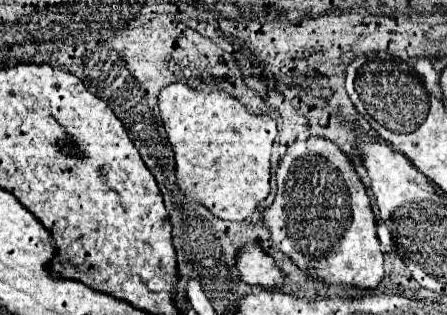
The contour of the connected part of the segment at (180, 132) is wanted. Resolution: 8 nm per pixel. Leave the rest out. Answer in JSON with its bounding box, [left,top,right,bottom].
[159,83,277,221]

